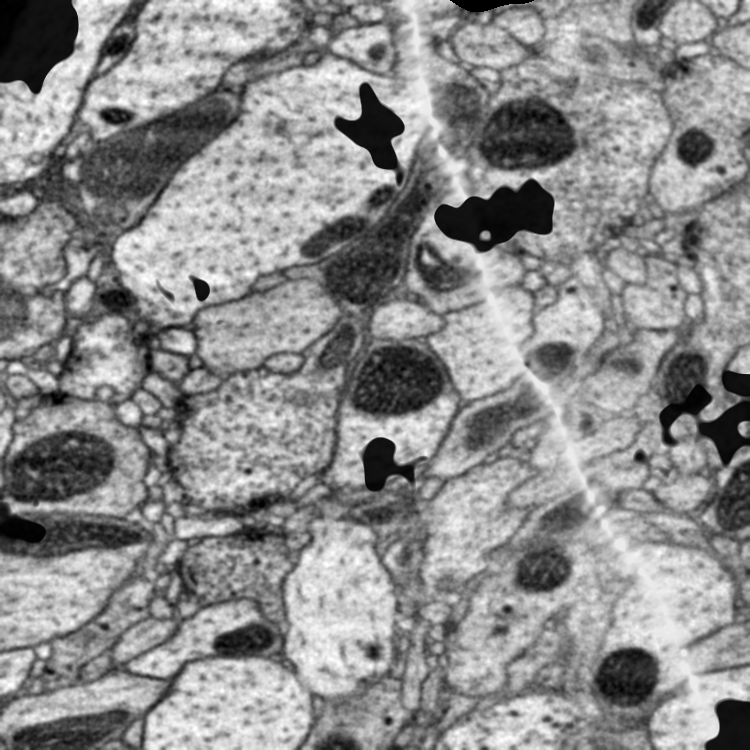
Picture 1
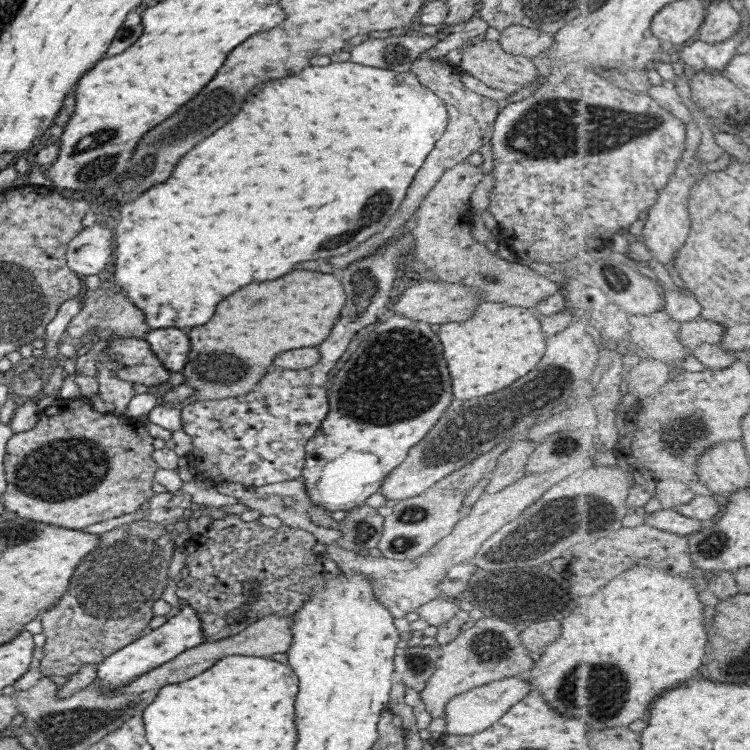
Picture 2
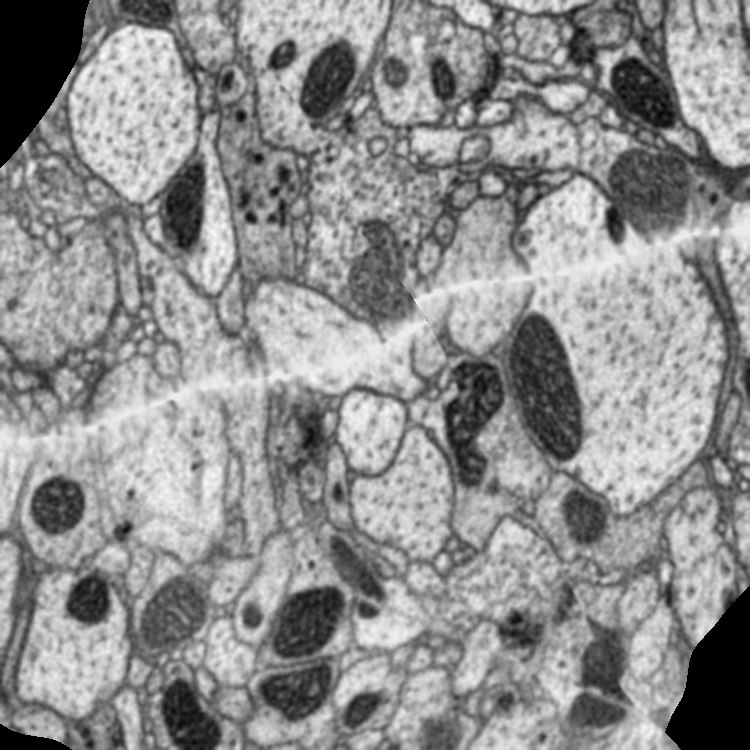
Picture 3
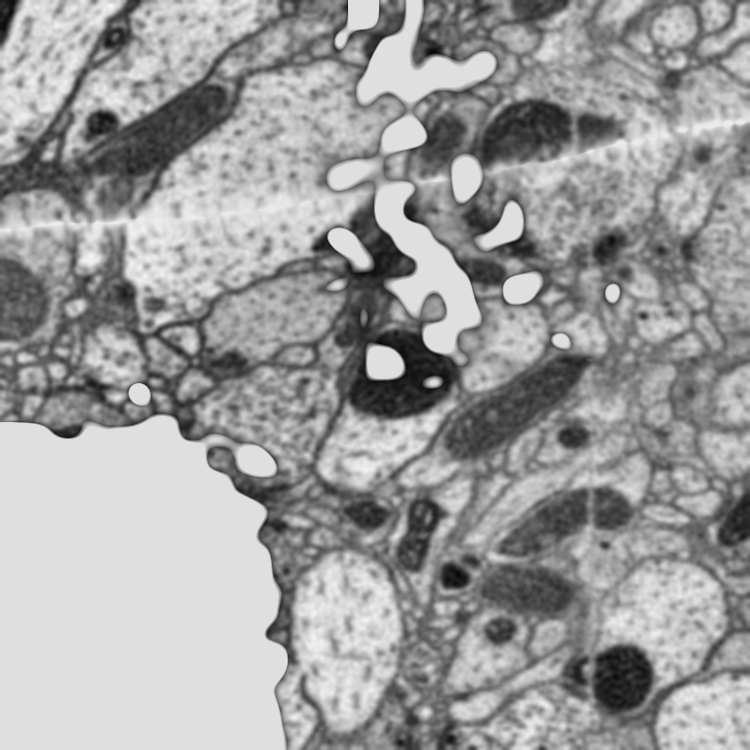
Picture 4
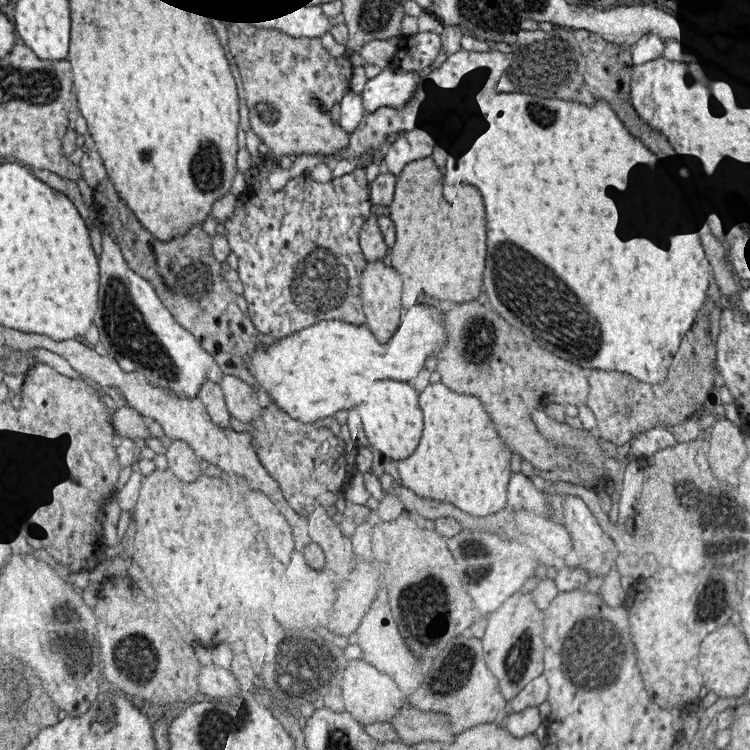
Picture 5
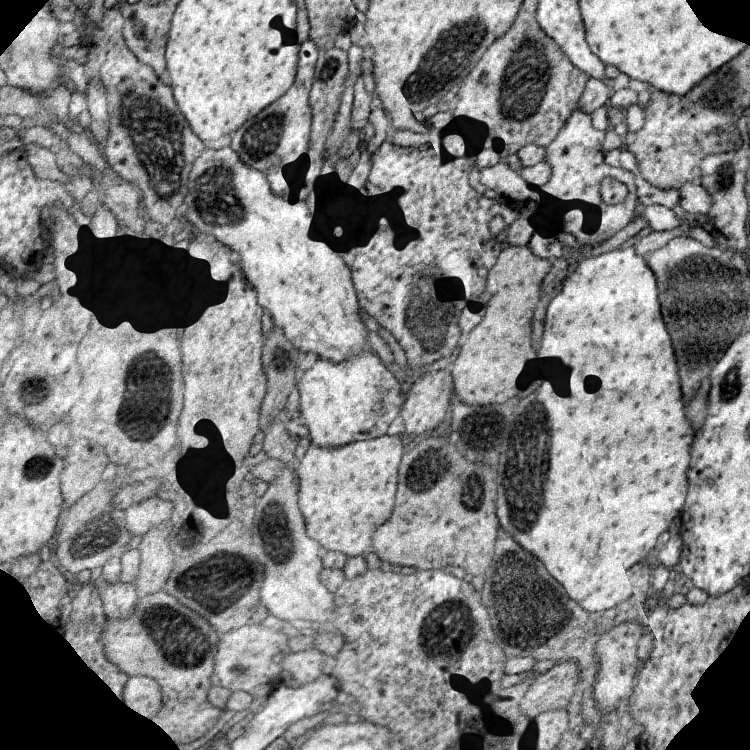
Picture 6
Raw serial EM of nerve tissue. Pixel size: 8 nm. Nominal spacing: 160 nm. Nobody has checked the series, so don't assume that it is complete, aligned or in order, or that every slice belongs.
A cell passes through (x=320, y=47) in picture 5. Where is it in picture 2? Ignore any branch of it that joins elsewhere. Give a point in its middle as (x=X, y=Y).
(x=75, y=469)

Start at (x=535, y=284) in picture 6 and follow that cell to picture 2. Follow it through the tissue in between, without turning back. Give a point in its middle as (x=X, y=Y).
(x=227, y=357)

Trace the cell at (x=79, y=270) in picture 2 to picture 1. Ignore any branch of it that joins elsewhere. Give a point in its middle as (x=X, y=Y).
(x=77, y=254)

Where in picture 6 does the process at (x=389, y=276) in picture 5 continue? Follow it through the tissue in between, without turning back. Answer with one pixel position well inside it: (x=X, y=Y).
(x=425, y=404)

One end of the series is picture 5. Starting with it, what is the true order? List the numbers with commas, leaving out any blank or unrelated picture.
5, 3, 6, 1, 4, 2

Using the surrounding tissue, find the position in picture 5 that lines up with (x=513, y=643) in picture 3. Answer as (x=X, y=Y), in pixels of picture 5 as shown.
(x=611, y=532)

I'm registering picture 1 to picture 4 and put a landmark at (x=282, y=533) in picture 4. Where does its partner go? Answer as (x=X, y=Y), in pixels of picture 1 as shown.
(x=277, y=542)

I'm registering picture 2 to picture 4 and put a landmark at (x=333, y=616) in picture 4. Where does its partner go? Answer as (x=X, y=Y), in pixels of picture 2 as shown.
(x=325, y=617)

